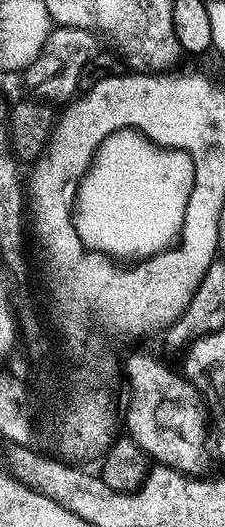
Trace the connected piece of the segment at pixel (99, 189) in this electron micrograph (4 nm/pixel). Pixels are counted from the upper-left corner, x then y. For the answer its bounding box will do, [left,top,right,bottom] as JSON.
[72,127,196,261]

